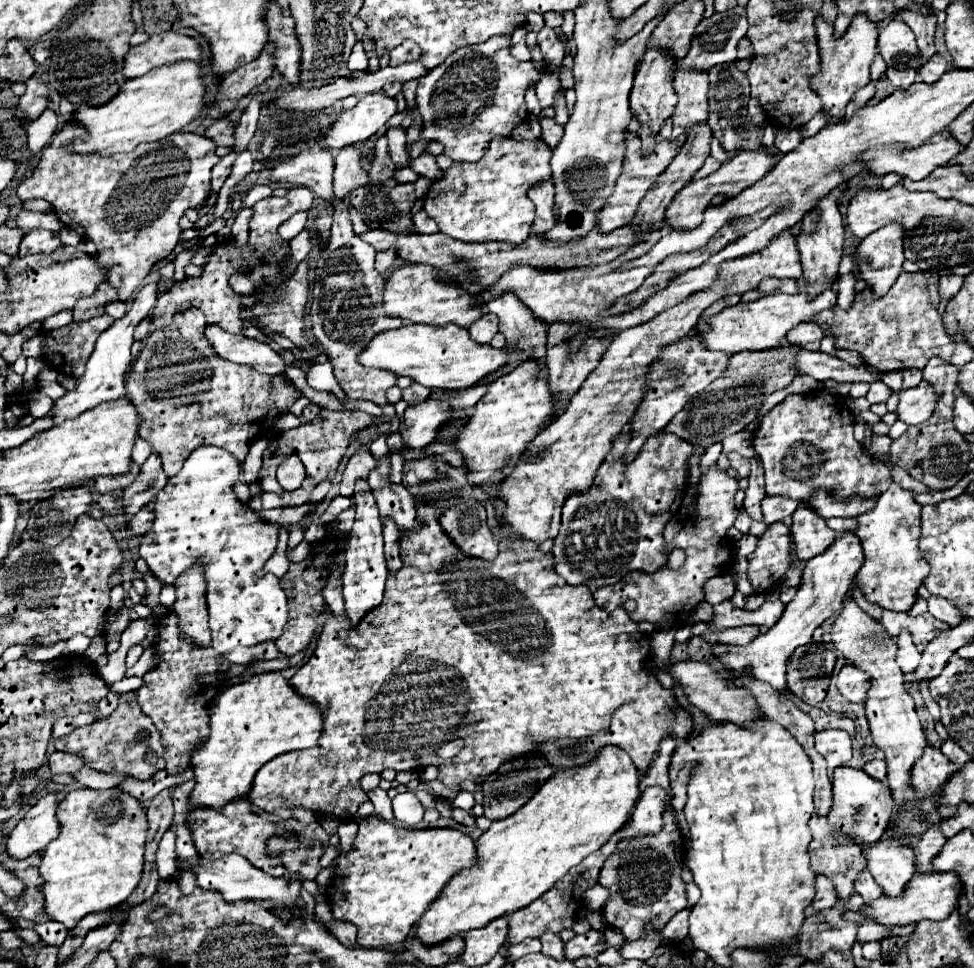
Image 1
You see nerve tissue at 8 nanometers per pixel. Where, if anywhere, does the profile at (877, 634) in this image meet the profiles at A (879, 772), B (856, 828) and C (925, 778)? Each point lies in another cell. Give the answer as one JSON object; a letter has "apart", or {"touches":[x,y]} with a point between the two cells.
{"A":{"touches":[886,769]},"B":{"touches":[891,792]},"C":{"touches":[910,770]}}

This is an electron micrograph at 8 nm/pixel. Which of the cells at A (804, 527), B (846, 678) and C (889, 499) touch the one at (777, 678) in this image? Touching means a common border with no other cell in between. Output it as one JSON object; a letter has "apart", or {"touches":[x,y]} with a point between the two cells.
{"A":{"touches":[823,549]},"B":"apart","C":{"touches":[863,554]}}

